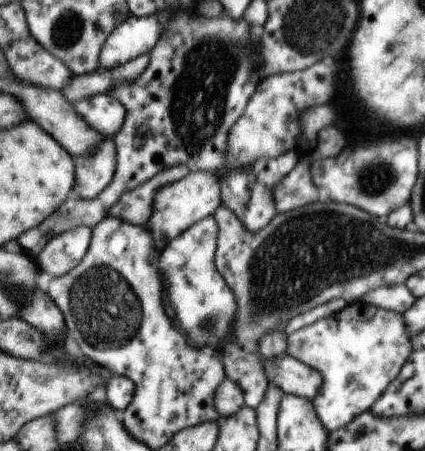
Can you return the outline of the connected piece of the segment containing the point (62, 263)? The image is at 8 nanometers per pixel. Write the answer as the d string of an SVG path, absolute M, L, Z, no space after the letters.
M80 226L49 239L36 255L40 271L54 278L74 270L88 251L91 235L91 227Z

